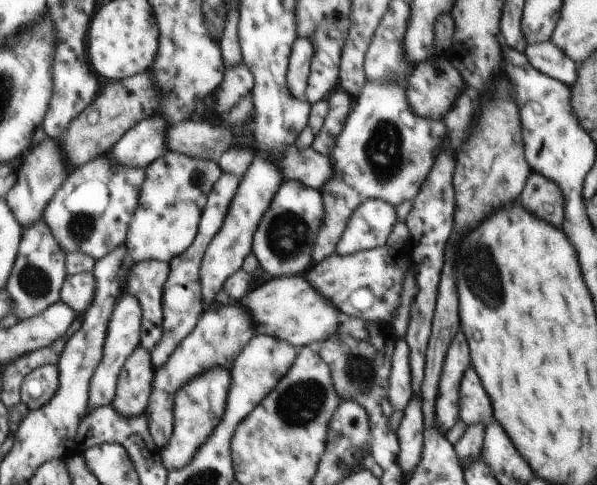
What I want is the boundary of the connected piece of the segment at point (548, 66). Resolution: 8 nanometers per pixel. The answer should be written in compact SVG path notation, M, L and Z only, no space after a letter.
M551 40L539 45L529 45L527 59L535 69L557 81L567 83L567 87L573 87L577 81L578 65Z

